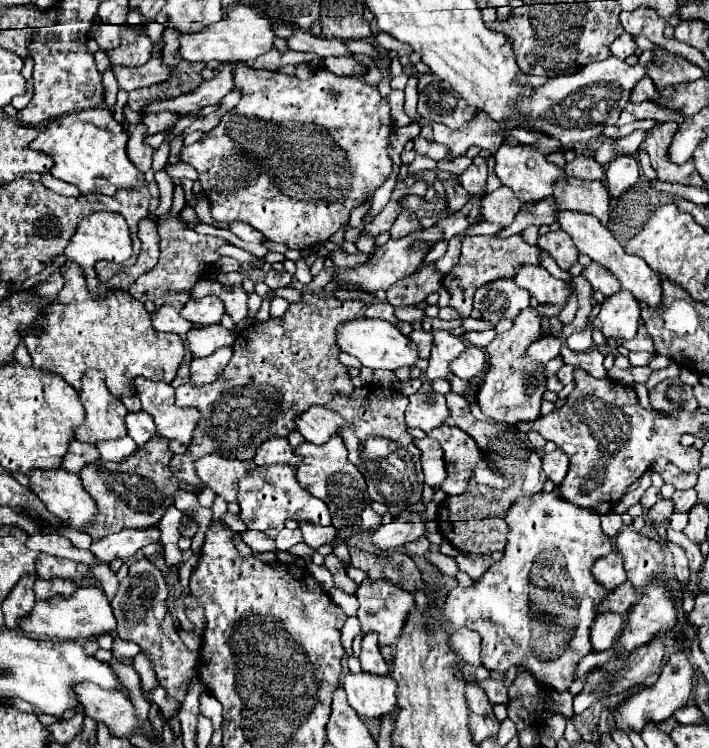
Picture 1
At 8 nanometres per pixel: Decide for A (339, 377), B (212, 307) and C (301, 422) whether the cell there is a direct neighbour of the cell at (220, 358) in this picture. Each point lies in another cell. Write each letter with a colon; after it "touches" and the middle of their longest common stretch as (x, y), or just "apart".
A: touches (218, 375)
B: apart
C: apart

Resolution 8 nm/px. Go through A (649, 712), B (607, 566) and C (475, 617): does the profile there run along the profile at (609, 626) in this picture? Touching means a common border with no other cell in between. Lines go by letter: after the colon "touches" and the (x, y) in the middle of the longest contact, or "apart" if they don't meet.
A: apart
B: apart
C: touches (588, 633)

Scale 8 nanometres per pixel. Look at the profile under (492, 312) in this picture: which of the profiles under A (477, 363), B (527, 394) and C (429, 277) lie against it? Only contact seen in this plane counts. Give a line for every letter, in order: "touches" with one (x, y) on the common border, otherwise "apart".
A: apart
B: touches (518, 312)
C: apart

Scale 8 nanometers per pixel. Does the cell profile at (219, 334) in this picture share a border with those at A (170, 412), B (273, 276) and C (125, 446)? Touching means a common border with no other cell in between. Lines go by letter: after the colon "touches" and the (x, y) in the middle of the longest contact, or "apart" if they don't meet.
A: apart
B: apart
C: apart

